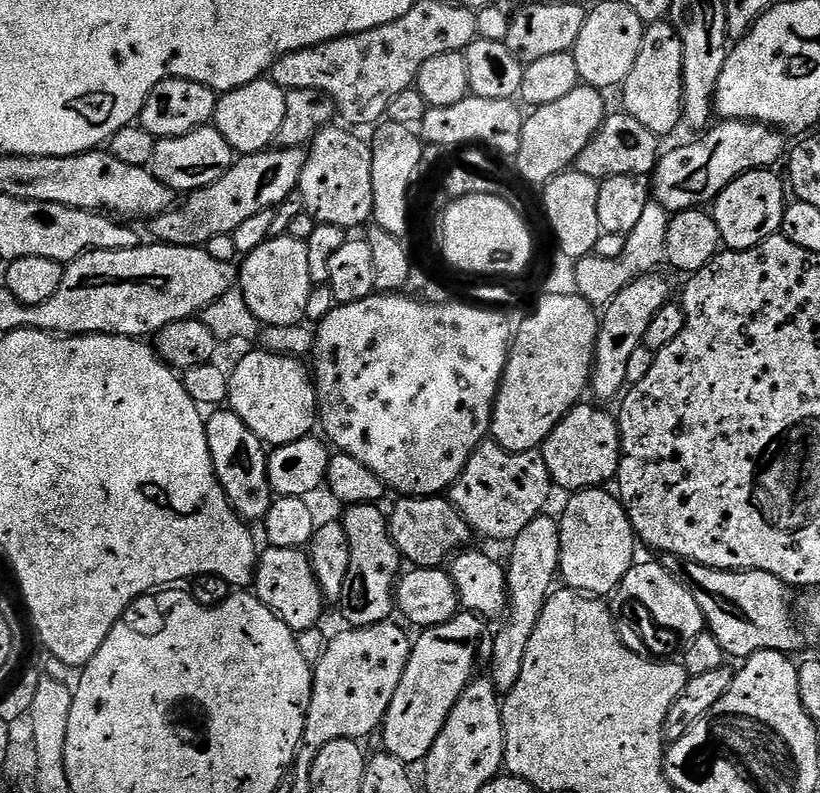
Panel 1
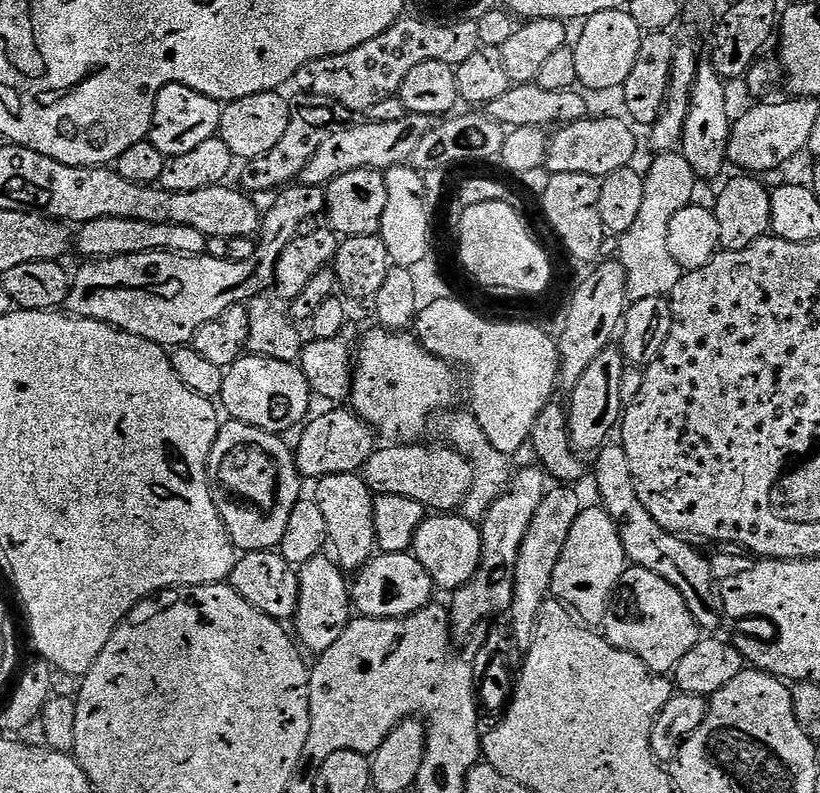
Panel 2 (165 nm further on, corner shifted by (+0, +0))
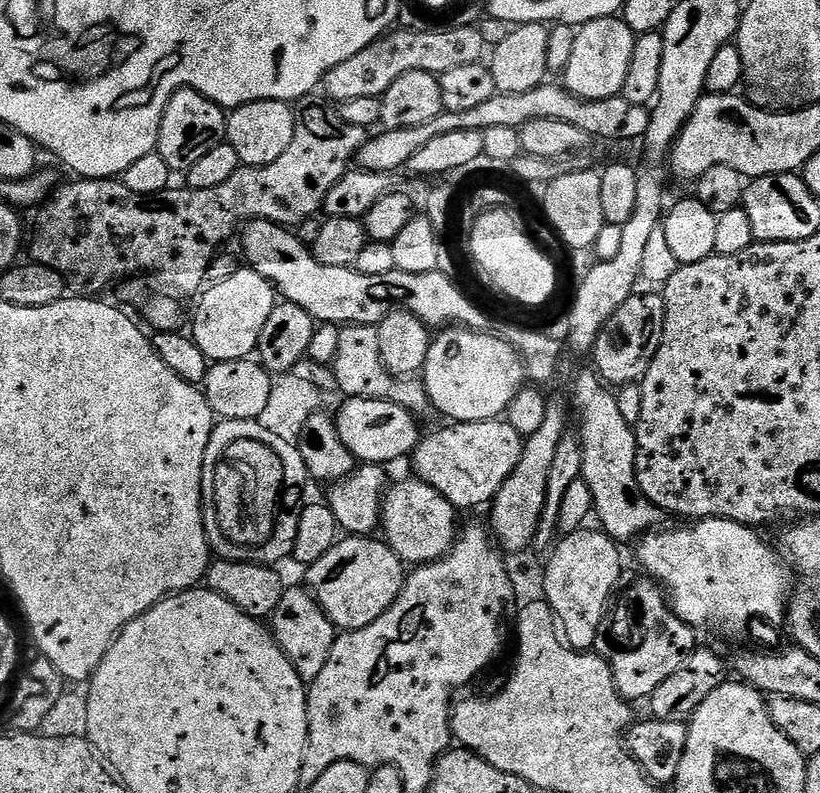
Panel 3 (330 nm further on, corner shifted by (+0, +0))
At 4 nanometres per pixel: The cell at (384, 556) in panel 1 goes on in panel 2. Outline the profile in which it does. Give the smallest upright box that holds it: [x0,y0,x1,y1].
[314,472,377,573]

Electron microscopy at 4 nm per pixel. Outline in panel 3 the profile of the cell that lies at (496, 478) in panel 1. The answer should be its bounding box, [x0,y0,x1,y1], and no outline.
[334,324,433,418]

